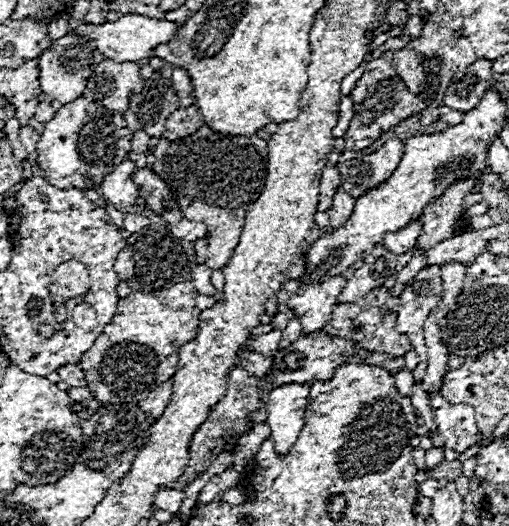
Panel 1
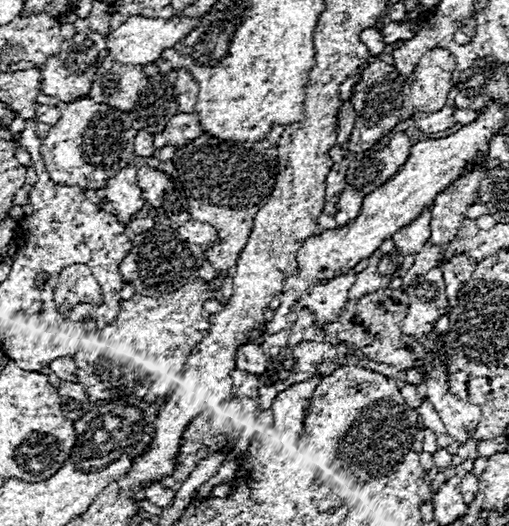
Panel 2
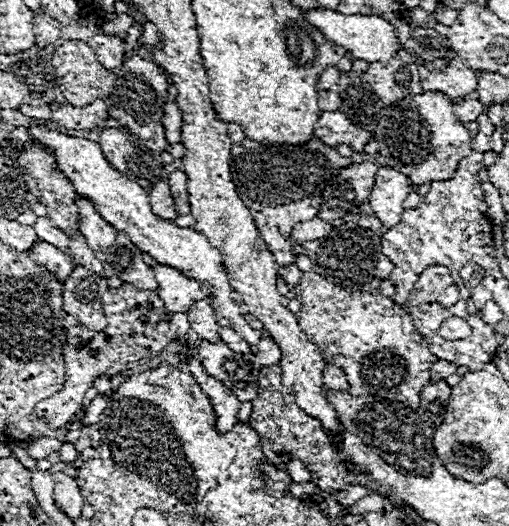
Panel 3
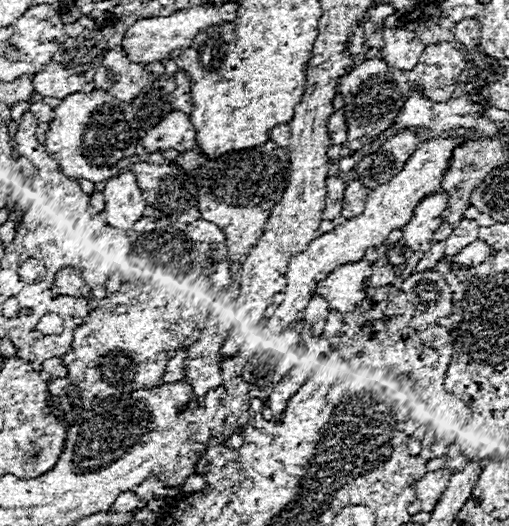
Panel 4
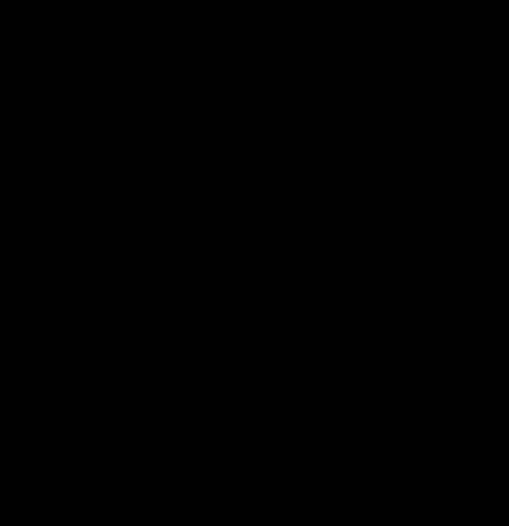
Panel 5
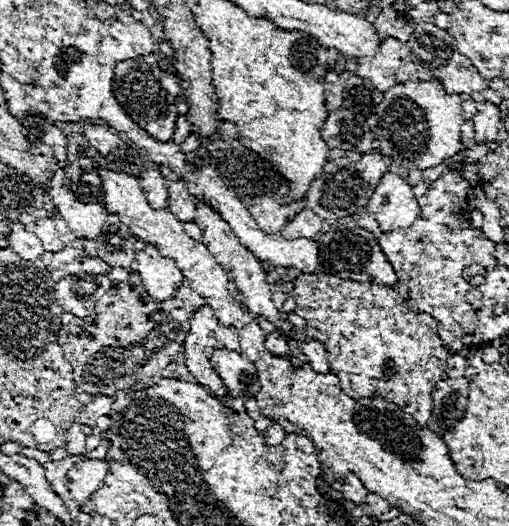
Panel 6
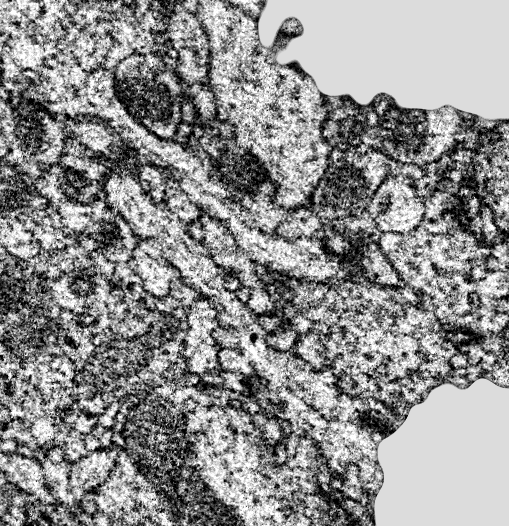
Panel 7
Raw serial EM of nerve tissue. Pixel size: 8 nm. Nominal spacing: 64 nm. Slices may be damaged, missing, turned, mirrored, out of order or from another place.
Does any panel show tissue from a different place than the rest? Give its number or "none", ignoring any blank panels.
none

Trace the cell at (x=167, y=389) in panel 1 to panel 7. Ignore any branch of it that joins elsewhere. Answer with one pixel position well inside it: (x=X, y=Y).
(x=309, y=347)

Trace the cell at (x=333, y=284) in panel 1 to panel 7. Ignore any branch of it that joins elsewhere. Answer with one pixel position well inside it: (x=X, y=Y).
(x=157, y=273)

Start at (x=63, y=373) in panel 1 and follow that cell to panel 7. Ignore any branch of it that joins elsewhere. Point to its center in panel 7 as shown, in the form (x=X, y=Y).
(x=460, y=363)

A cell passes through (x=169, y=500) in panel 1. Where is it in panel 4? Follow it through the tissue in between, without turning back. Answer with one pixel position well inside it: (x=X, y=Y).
(x=152, y=487)

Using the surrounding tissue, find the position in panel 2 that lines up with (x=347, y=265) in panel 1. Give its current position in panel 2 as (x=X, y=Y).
(x=351, y=267)

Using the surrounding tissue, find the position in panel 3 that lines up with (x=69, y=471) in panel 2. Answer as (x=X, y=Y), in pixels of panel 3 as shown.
(x=435, y=473)

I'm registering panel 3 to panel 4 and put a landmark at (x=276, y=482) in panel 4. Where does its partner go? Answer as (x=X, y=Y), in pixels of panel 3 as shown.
(x=227, y=485)

